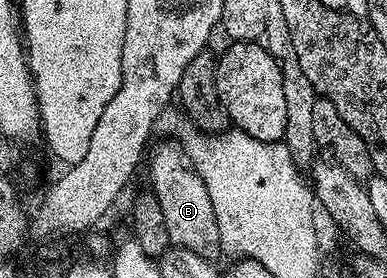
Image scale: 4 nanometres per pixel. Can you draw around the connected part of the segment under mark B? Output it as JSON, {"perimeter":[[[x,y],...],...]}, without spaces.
{"perimeter":[[[173,142],[162,143],[149,156],[150,183],[152,193],[160,201],[160,209],[164,212],[164,222],[168,229],[171,244],[176,247],[190,249],[199,257],[211,261],[217,260],[217,255],[223,254],[220,241],[220,225],[216,225],[216,213],[212,209],[212,199],[204,181],[195,174],[188,160],[182,153],[181,146]]]}

